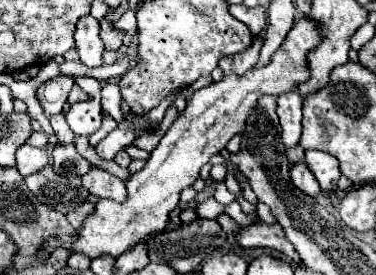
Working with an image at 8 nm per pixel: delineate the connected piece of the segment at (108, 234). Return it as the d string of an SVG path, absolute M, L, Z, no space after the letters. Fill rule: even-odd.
M303 16L293 24L285 42L271 56L271 62L265 68L253 68L243 76L225 74L221 82L193 92L185 112L171 124L167 134L151 152L145 168L135 172L125 182L129 192L127 200L99 200L95 204L95 212L85 220L83 230L77 234L77 240L73 242L69 252L79 252L89 258L97 258L101 254L111 254L113 258L119 258L121 254L131 250L131 246L143 242L151 234L165 230L169 224L169 214L179 204L181 190L193 186L193 182L199 178L201 166L207 164L211 156L219 154L235 134L241 134L245 130L245 122L251 116L257 100L265 94L277 96L285 92L295 92L299 84L309 78L307 54L319 42L319 24L313 24L311 18Z

